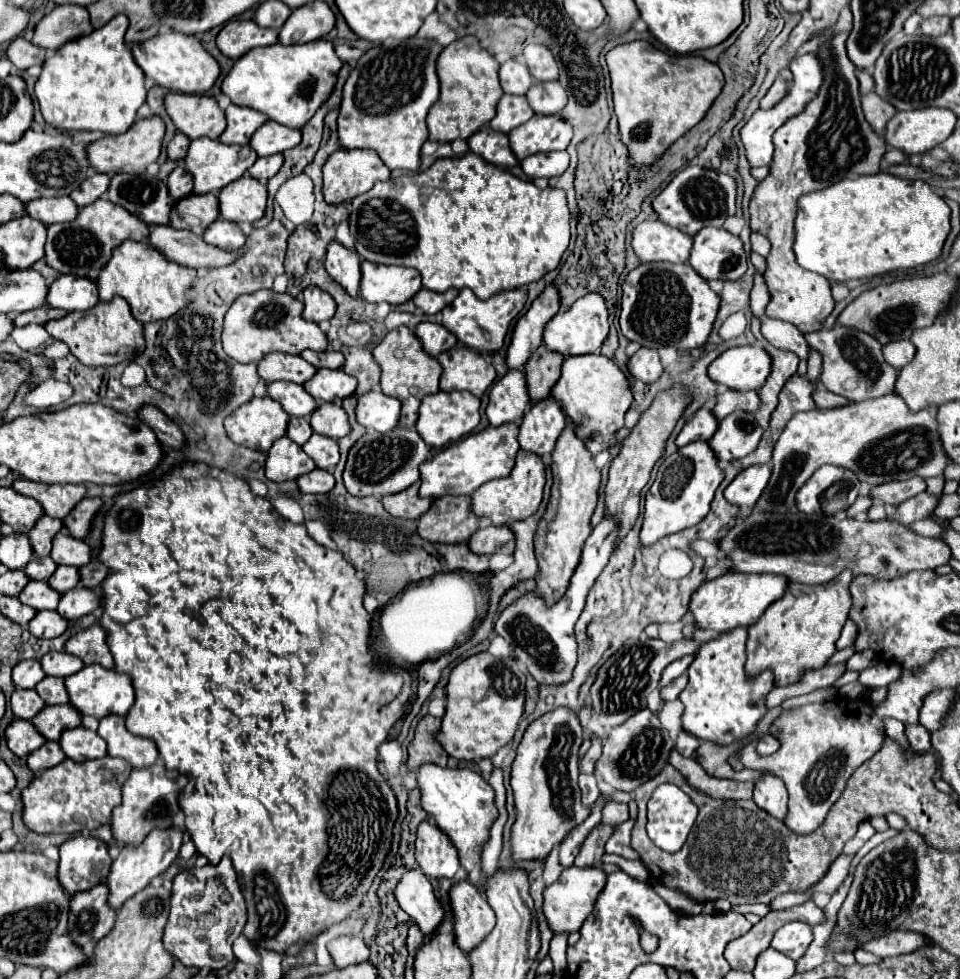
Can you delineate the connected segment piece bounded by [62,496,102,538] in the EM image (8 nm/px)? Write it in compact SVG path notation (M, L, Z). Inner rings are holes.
M88 496L82 498L82 502L76 504L74 510L62 520L68 534L74 536L74 538L84 538L88 534L88 530L90 530L92 516L100 508L100 504L102 504L100 498L88 498Z

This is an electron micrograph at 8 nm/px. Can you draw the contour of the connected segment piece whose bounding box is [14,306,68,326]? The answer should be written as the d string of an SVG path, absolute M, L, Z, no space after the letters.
M42 306L42 308L36 308L36 310L28 310L24 314L18 314L14 318L14 326L26 326L26 324L46 324L48 320L54 320L54 318L62 318L66 316L68 312L66 310L58 310L58 308L48 308L48 306Z

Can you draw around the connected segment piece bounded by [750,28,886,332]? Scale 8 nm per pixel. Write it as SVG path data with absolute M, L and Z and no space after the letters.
M832 28L822 30L820 34L816 34L814 38L820 38L822 44L816 50L816 56L822 64L824 70L824 82L816 94L816 98L812 98L806 104L806 110L788 118L788 122L784 122L784 126L780 126L780 130L776 130L772 142L776 146L772 162L770 162L770 172L764 180L758 182L754 196L750 200L750 226L752 230L764 234L770 242L772 242L772 250L766 258L766 284L770 290L770 302L766 306L766 316L768 318L776 318L776 320L784 320L794 324L796 328L800 328L802 332L816 332L822 326L822 320L832 312L834 308L834 300L830 296L830 284L824 276L808 272L804 268L800 268L794 260L794 252L792 252L792 242L794 242L794 216L796 216L796 202L798 196L810 190L820 190L826 188L838 180L844 178L856 178L862 174L876 174L880 170L880 160L882 154L886 152L884 148L884 138L878 136L870 124L864 120L862 108L860 108L860 94L858 94L858 80L854 74L854 64L848 60L846 56L846 40L848 40L850 32L832 32Z

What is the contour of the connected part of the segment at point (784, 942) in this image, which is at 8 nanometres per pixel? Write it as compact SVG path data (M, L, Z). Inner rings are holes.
M790 922L782 926L776 936L772 938L772 948L786 954L792 960L800 960L808 950L810 942L814 940L812 928L804 922Z

